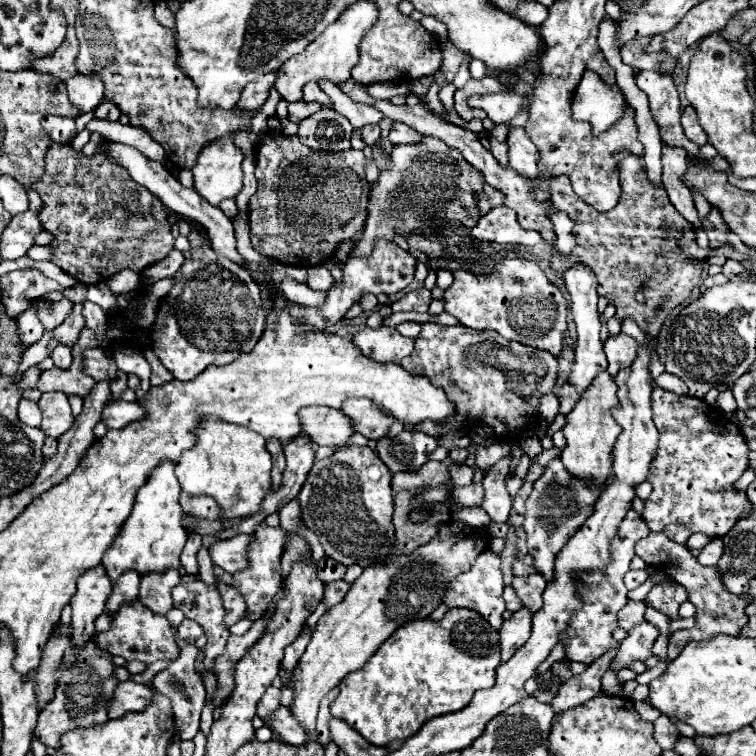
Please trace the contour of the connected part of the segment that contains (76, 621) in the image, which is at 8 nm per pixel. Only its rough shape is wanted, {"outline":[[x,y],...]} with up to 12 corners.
{"outline":[[100,564],[70,600],[74,644],[94,634],[112,582]]}

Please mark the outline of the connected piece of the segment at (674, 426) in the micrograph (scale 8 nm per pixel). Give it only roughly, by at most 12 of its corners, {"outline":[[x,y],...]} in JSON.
{"outline":[[656,384],[644,522],[680,544],[750,512],[742,430]]}

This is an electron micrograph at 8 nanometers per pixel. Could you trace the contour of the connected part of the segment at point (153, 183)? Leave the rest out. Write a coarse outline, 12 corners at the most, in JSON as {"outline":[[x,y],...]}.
{"outline":[[112,142],[108,152],[168,210],[200,222],[210,246],[240,264],[234,226],[160,162]]}

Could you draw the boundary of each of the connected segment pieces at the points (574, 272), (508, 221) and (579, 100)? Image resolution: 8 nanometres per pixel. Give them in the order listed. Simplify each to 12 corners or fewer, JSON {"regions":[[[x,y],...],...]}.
{"regions":[[[588,266],[564,270],[578,328],[570,384],[586,390],[606,370],[598,284]],[[506,206],[492,208],[474,226],[478,240],[534,246],[540,232],[520,228]],[[586,70],[572,94],[572,118],[592,134],[626,112],[618,84]]]}

